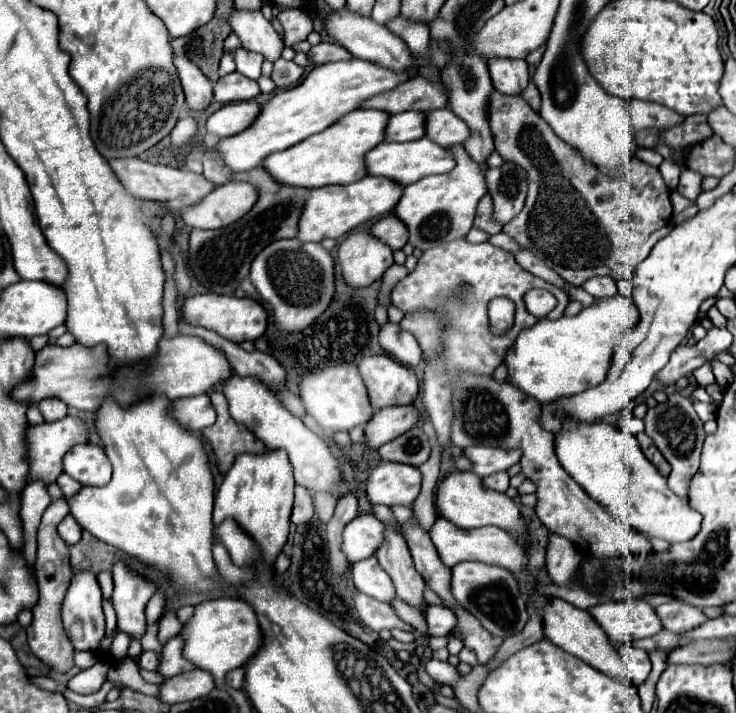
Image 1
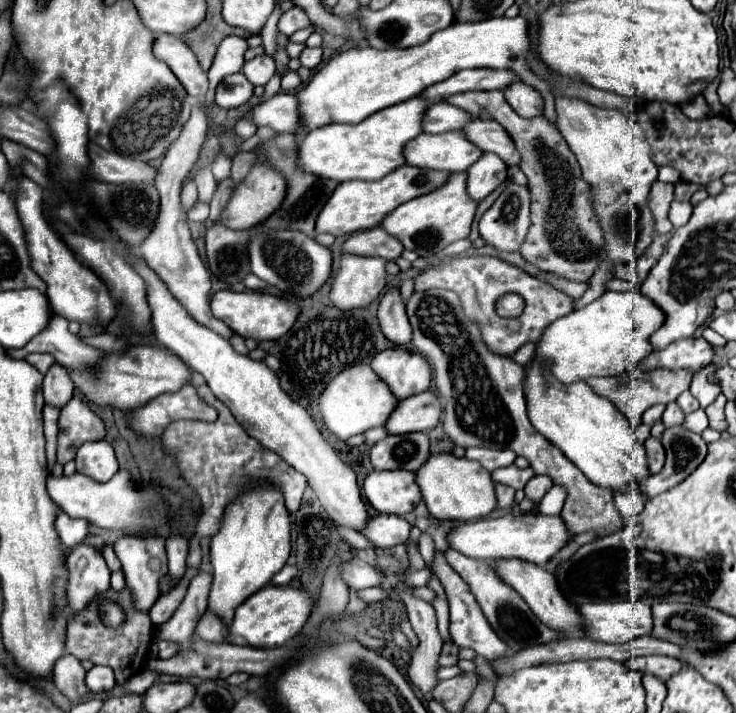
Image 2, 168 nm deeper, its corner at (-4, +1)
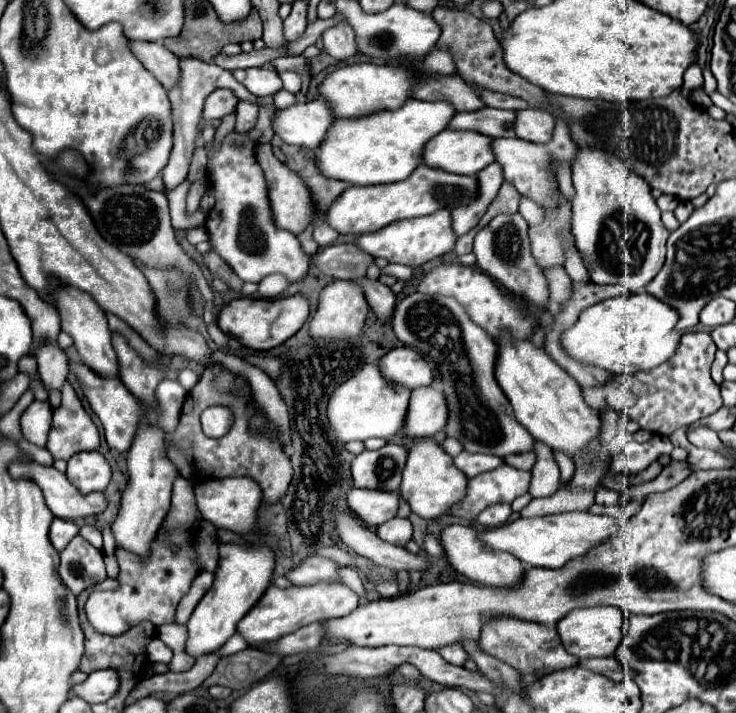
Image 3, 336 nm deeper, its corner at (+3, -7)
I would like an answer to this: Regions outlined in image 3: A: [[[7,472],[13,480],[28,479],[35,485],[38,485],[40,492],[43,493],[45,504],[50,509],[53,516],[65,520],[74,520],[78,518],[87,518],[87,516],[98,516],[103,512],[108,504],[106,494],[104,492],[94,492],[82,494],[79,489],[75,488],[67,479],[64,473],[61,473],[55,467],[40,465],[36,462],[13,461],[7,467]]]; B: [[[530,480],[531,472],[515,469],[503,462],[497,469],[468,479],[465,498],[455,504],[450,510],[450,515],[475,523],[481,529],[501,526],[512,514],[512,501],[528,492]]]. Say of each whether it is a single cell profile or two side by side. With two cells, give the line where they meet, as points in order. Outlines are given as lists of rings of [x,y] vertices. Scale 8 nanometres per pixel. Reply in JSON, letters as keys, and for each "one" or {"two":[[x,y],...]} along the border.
{"A":"one","B":{"two":[[510,504],[507,502],[490,504],[475,518],[475,522]]}}

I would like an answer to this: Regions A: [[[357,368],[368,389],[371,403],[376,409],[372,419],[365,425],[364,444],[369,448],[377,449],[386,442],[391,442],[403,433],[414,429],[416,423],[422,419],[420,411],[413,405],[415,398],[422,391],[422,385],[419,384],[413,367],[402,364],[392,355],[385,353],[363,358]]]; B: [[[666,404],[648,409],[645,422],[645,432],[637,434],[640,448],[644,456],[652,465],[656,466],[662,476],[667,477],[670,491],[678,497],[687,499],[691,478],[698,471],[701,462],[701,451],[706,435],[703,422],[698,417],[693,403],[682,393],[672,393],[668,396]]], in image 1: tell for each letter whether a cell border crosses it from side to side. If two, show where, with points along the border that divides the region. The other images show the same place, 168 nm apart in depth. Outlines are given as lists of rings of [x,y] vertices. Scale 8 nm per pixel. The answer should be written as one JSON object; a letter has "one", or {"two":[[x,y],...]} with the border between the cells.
{"A":{"two":[[412,404],[392,405],[380,407],[376,410]]},"B":{"two":[[644,433],[670,466],[667,476]]}}

